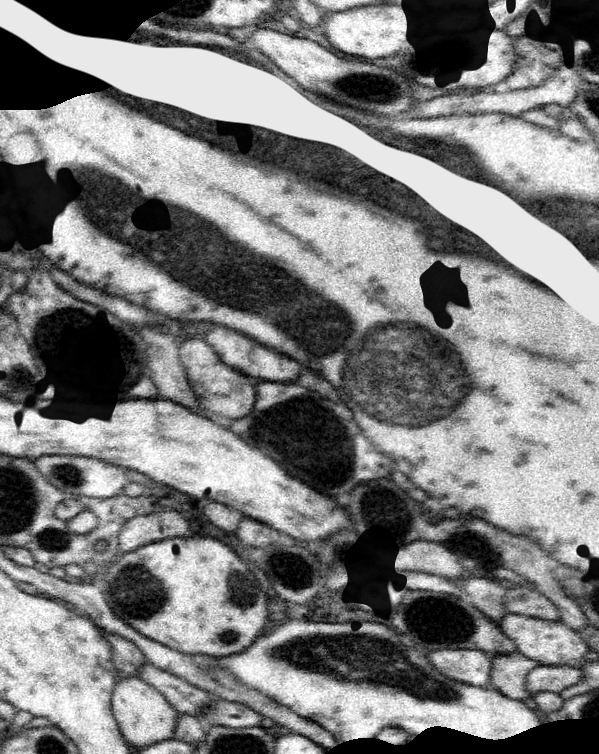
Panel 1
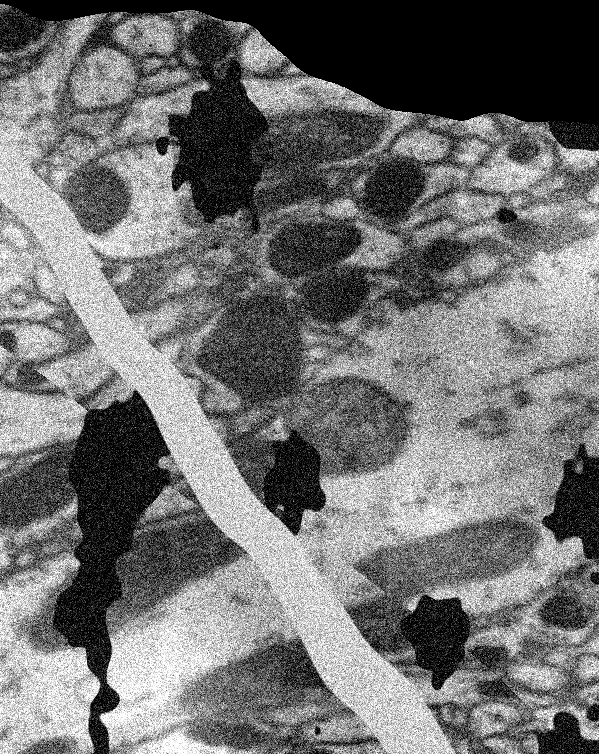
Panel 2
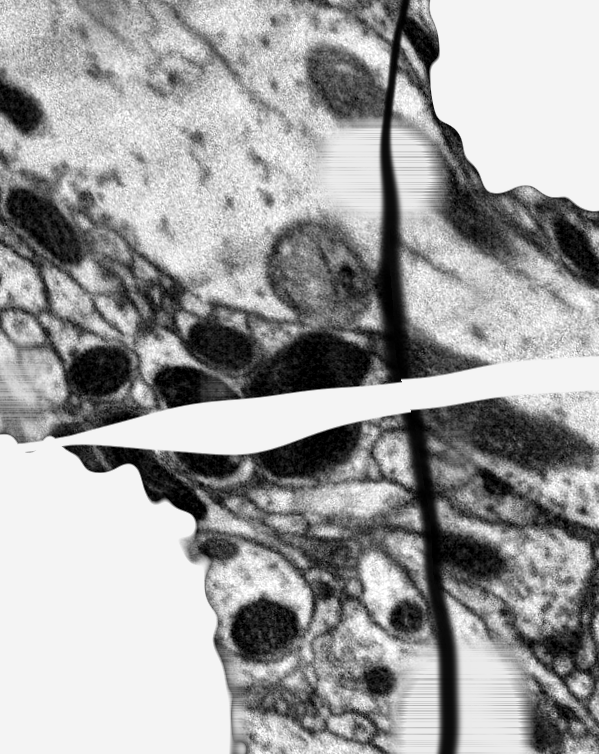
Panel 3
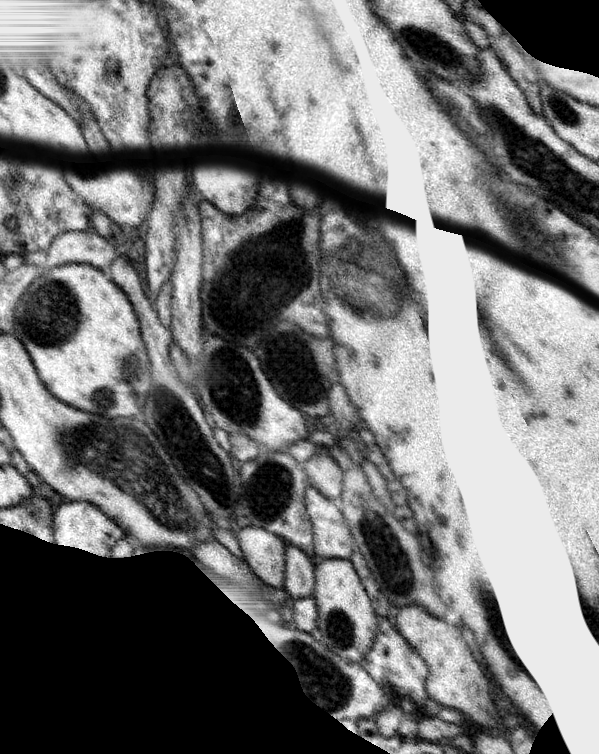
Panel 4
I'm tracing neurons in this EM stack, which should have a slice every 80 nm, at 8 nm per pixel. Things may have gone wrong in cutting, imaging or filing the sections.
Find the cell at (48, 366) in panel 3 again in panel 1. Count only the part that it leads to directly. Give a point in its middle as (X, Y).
(471, 663)

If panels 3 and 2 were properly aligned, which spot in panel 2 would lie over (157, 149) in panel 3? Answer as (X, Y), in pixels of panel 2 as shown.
(533, 361)

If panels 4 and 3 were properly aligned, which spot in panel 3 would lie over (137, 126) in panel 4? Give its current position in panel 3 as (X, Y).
(479, 541)

